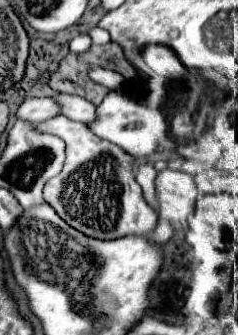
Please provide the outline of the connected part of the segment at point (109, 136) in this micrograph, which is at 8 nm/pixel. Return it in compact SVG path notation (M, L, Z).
M110 92L102 100L102 104L96 106L96 118L88 126L96 136L100 136L108 142L114 142L124 152L128 152L132 156L140 156L140 158L152 156L160 148L160 142L168 130L166 118L160 110L150 108L150 106L142 106L140 102L136 102L128 96L122 96L120 92Z

